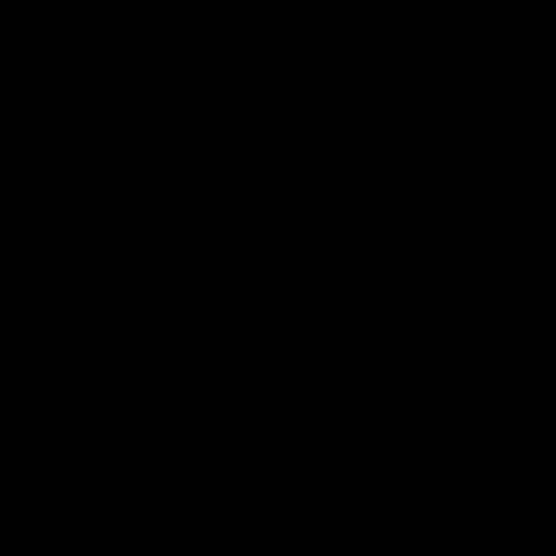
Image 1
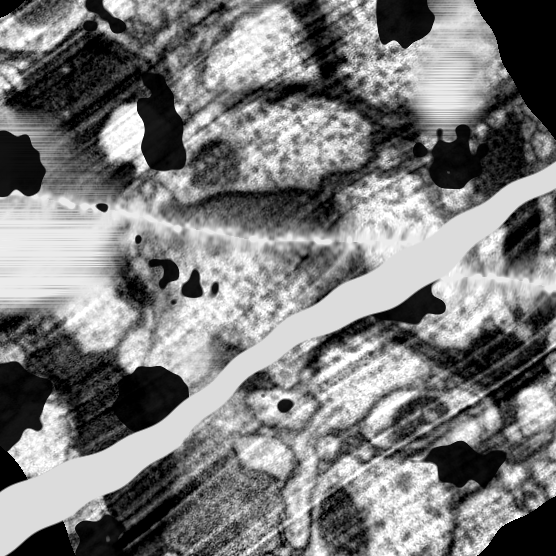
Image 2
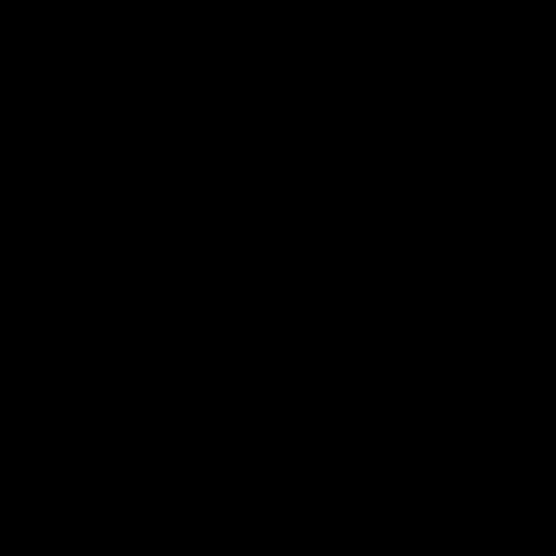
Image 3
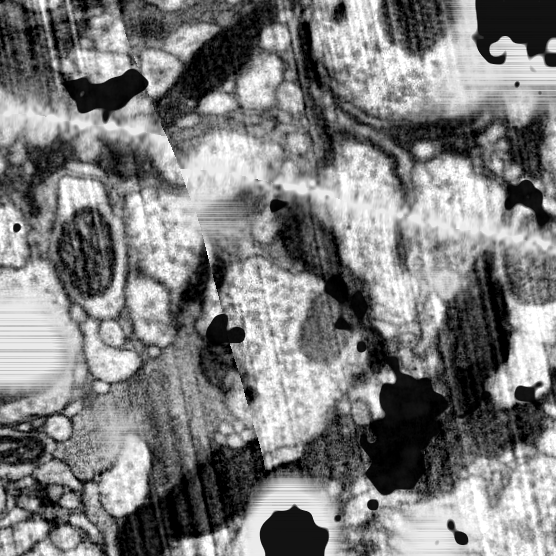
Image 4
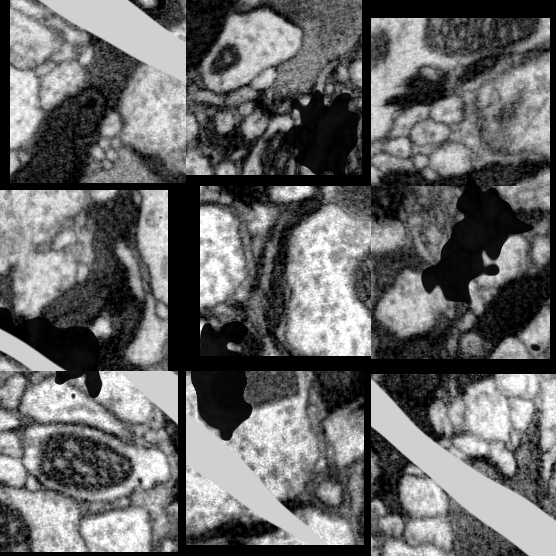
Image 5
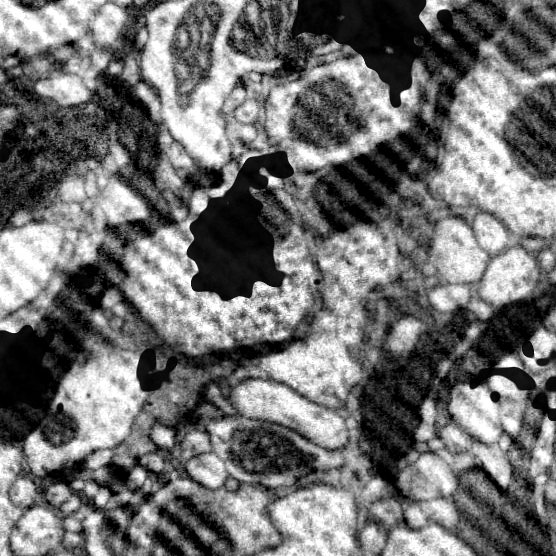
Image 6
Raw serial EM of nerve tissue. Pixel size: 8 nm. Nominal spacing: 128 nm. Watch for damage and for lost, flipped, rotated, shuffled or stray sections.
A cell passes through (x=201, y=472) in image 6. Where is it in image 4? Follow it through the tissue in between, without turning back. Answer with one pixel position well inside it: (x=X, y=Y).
(x=107, y=364)

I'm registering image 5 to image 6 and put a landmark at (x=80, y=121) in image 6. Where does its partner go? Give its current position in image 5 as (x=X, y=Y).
(x=69, y=301)

